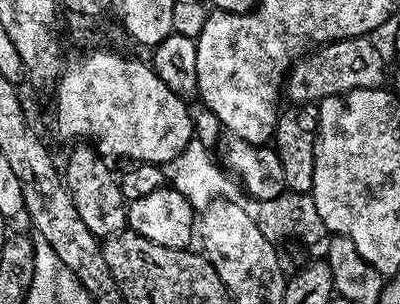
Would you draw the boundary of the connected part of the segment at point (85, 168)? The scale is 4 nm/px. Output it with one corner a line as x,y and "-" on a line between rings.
90,144
72,146
75,147
72,148
67,163
62,163
61,173
63,183
67,186
69,196
73,200
73,208
77,208
81,220
85,220
89,232
93,232
96,238
100,240
112,238
115,234
120,234
121,231
128,229
128,200
121,192
119,178
107,167
108,159
100,154
94,146

